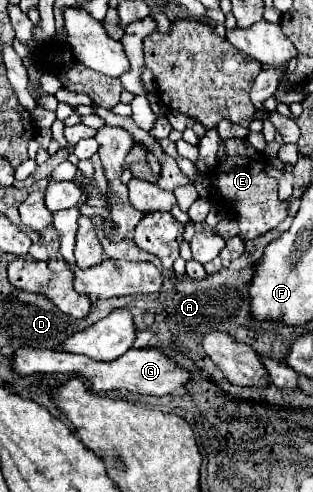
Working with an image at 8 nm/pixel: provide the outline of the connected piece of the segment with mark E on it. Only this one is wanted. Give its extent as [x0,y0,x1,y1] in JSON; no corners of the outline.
[212,139,288,241]

